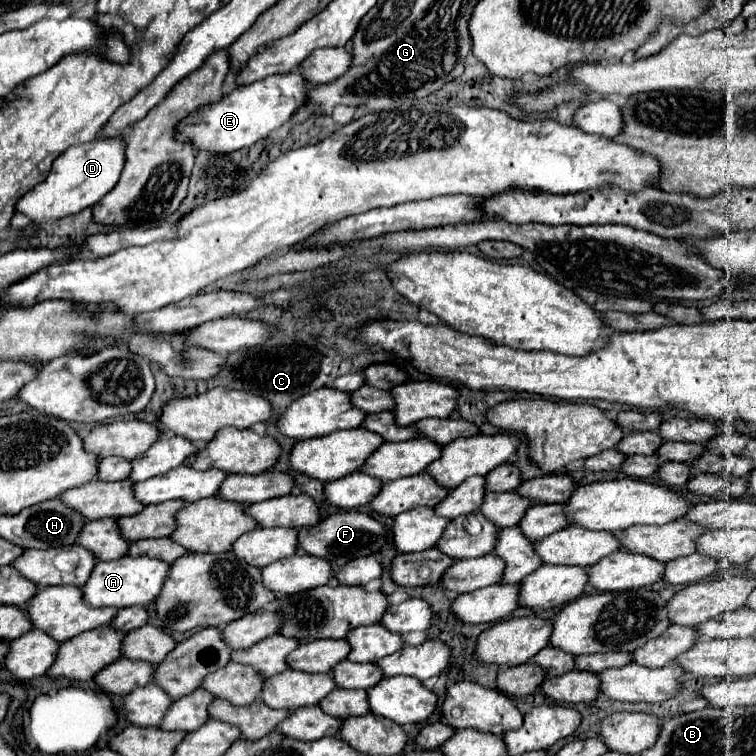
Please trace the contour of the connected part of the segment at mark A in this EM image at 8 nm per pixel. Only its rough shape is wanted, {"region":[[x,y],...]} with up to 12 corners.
{"region":[[97,562],[83,600],[93,608],[153,602],[169,564]]}

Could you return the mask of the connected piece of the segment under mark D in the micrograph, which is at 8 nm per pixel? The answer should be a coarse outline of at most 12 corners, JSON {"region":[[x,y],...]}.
{"region":[[125,142],[73,146],[17,212],[59,220],[97,204],[125,164]]}

